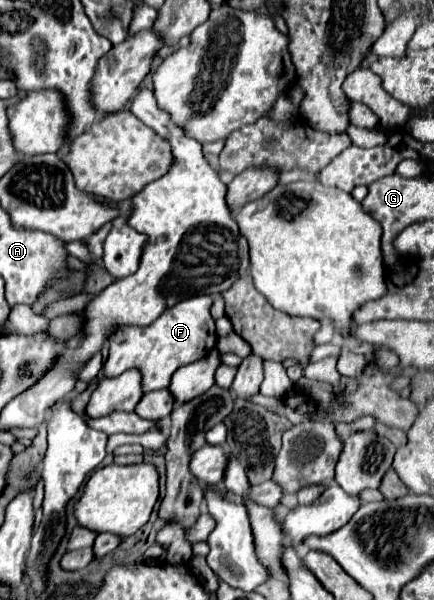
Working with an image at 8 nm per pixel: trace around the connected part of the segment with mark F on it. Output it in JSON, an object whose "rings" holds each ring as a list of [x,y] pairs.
{"rings":[[[209,295],[189,297],[187,301],[181,301],[171,309],[165,309],[163,315],[147,327],[117,329],[117,333],[113,333],[109,339],[111,349],[103,365],[103,375],[111,379],[111,377],[119,377],[127,369],[137,369],[143,379],[141,381],[143,393],[149,393],[155,389],[167,389],[171,375],[179,367],[207,357],[207,353],[217,343],[215,321],[211,319],[211,313],[209,313],[211,303],[213,299]]]}

